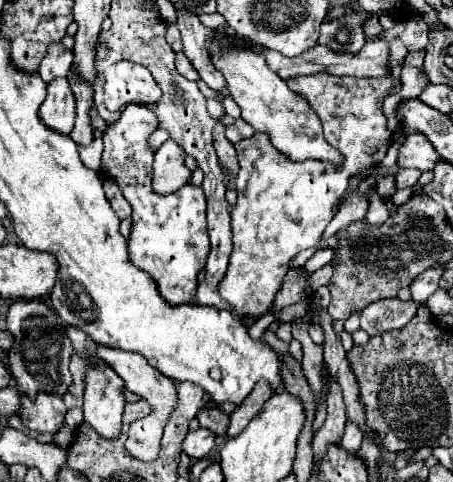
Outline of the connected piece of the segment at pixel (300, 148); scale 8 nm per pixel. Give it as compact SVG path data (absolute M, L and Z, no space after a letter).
M215 38L209 44L209 50L213 54L215 66L223 72L227 80L231 98L241 108L241 118L249 122L257 132L267 134L271 144L279 152L283 152L293 162L319 160L331 166L343 164L343 154L325 140L315 110L301 94L289 90L287 84L267 68L263 56L253 52L243 52L243 48L219 48L219 38Z

